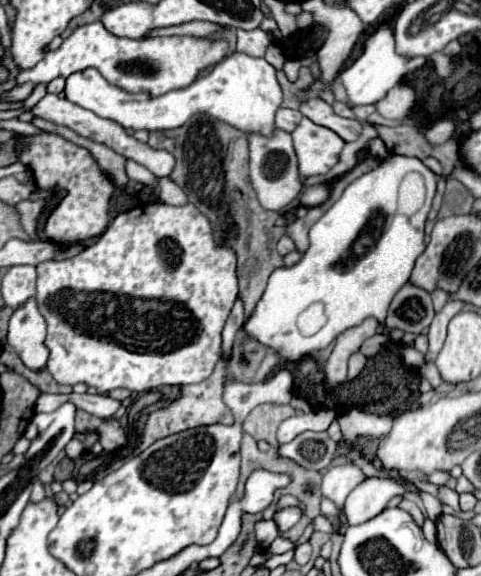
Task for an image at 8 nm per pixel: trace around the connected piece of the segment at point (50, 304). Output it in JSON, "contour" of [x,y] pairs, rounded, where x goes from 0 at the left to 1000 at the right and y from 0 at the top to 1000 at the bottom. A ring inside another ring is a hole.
{"contour":[[[301,354],[287,356],[272,365],[245,372],[220,396],[220,403],[204,413],[200,424],[175,431],[158,448],[129,451],[129,455],[91,455],[79,458],[79,510],[75,528],[83,545],[100,563],[96,601],[104,604],[100,646],[125,667],[162,667],[175,663],[179,670],[195,670],[204,684],[220,684],[233,674],[262,674],[270,681],[308,681],[333,670],[387,670],[412,667],[428,660],[445,632],[457,625],[457,597],[462,597],[462,569],[466,559],[495,517],[495,486],[491,486],[491,441],[478,431],[457,431],[445,424],[437,385],[424,372],[407,365],[403,354],[383,358],[353,358],[353,354]]]}

